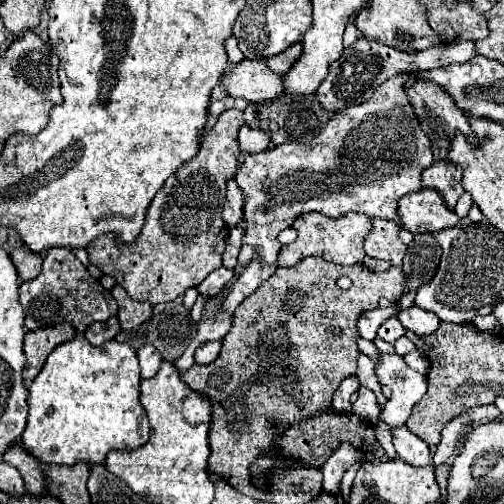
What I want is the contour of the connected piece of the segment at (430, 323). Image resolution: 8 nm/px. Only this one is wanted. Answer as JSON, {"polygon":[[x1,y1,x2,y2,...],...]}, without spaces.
{"polygon":[[412,306,408,310,400,310,396,316,398,316,400,324,408,332,414,332,416,336,432,334,438,328,438,324,440,324,440,320,436,318,436,314,430,314,426,310,418,310,416,306]]}

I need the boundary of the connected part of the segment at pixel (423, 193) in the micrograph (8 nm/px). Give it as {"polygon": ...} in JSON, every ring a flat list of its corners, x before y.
{"polygon":[[418,190,398,200,398,226,412,234,438,232,456,226,460,220,454,212,446,210,436,190]]}

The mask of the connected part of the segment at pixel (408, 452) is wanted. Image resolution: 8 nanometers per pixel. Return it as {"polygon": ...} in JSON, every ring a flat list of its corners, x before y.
{"polygon":[[406,426,392,428,392,442,398,452,398,458,414,464,414,466,426,466,430,464,430,448,424,440,414,436]]}

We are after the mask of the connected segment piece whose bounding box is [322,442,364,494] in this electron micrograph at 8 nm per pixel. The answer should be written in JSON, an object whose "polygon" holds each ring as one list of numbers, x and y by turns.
{"polygon":[[340,442,340,446,332,452,332,456,322,466,322,474,324,474,322,488,324,488,324,492,336,494,340,490,340,482,342,482,344,472,354,462,362,462,362,460,364,460,362,450,356,450,350,442]]}

